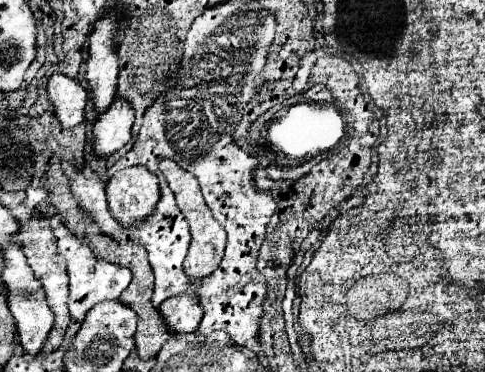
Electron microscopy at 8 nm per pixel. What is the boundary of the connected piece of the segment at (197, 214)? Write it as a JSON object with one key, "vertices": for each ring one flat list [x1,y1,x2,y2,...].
{"vertices":[[171,159,161,161,161,171,163,171,163,175,165,175,165,179,167,179,171,191,173,191,175,197,177,197,179,209,183,211,183,215,185,215,189,227,191,227,193,239,191,239,189,253,187,253,185,263,183,263,183,271,185,271,185,275,189,277,189,283,195,283,195,281,199,281,199,279,203,279,203,277,209,277,209,275,221,265,223,251,225,251,225,243,227,243,227,233,225,233,225,229,221,227,221,223,213,219,213,215,211,215,211,211,207,209,207,203,203,201,203,195,201,195,201,191,199,191,199,183,197,183,197,179,195,179,191,173,183,171,183,169,181,169,175,161,171,161]]}

